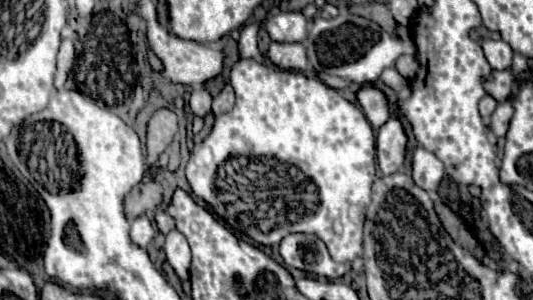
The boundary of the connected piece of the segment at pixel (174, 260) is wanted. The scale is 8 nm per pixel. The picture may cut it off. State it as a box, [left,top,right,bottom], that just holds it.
[163,229,191,281]

